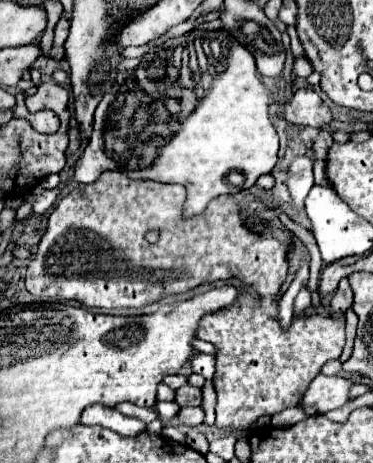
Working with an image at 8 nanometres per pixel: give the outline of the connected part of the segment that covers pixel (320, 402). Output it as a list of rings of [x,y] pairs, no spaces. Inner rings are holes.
[[[319,373],[311,381],[307,395],[303,395],[301,405],[307,409],[309,415],[327,413],[327,411],[343,407],[347,403],[351,387],[353,387],[351,379],[345,379],[345,377],[339,377],[339,375],[327,377],[327,375]]]

